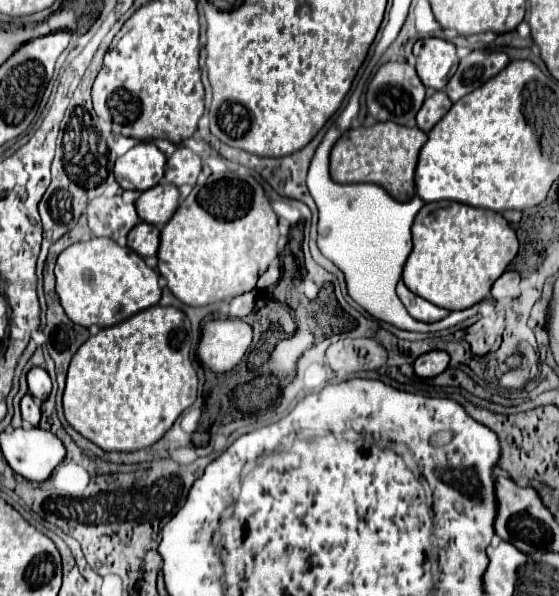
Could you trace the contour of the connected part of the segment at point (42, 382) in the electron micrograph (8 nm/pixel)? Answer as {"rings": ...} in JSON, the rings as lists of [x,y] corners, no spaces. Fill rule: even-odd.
{"rings":[[[33,368],[27,374],[27,384],[31,390],[31,396],[37,398],[39,402],[45,402],[51,394],[51,378],[43,368]]]}

